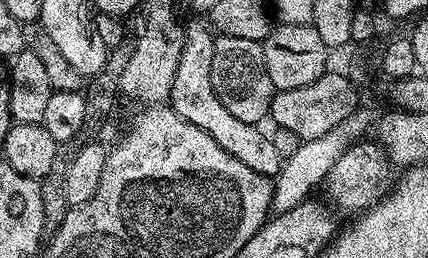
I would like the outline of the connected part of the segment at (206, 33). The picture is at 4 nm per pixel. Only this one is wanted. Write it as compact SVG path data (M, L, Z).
M190 25L185 31L183 56L179 56L179 68L175 68L175 80L169 93L173 110L183 120L195 124L195 128L203 128L203 132L207 132L207 136L214 138L219 148L223 148L223 152L231 152L231 156L247 164L247 168L275 176L281 170L283 158L270 135L261 131L260 125L235 120L235 116L223 108L219 96L215 96L215 88L211 88L211 52L215 34L208 25L205 26Z

